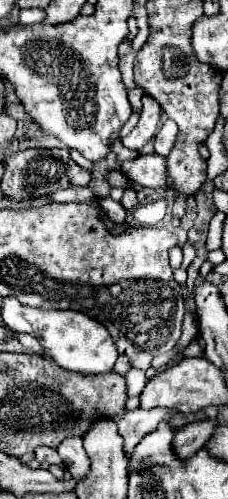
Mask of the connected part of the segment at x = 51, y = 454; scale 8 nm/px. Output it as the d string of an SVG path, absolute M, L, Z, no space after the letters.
M38 447L38 449L36 449L36 461L38 461L38 463L48 461L48 463L54 463L54 465L60 465L60 463L62 463L60 455L56 453L56 449L50 449L50 447Z

